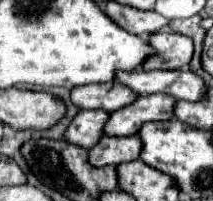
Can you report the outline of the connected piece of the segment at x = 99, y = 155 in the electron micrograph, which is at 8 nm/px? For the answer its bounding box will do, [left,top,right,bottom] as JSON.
[89,136,141,168]

